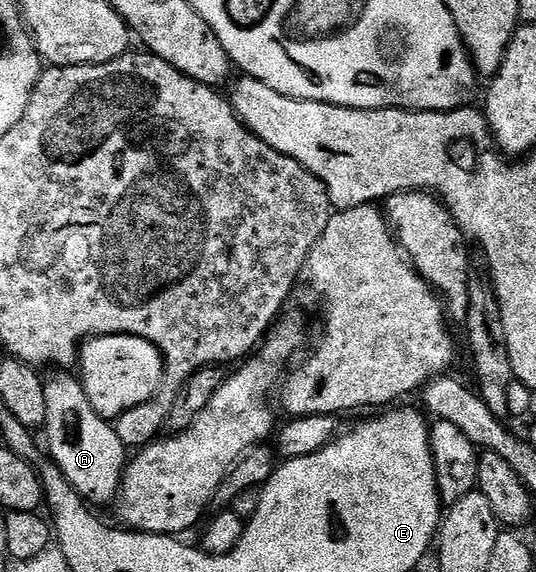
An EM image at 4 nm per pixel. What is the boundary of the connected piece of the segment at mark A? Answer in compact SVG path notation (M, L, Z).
M55 374L52 380L48 379L45 383L45 414L47 415L45 433L47 432L47 448L51 451L50 459L61 470L61 474L65 474L65 478L71 483L71 489L83 497L88 505L107 504L110 500L112 503L121 491L121 481L129 463L127 448L123 445L122 438L115 433L116 425L112 421L101 418L101 414L93 410L93 405L89 403L89 398L83 389L82 379L72 376Z

